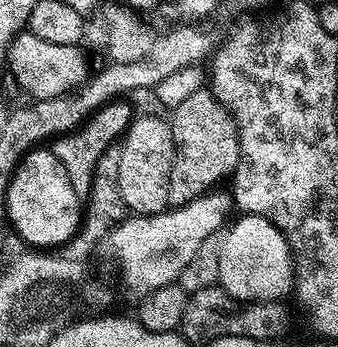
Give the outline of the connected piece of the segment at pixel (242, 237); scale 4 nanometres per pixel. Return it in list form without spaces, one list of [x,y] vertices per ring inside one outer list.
[[[242,214],[239,219],[234,227],[231,225],[221,235],[222,242],[220,238],[217,243],[217,285],[240,302],[277,302],[285,299],[285,294],[291,293],[294,284],[294,262],[290,259],[290,249],[284,236],[272,223],[264,220],[264,216]]]

